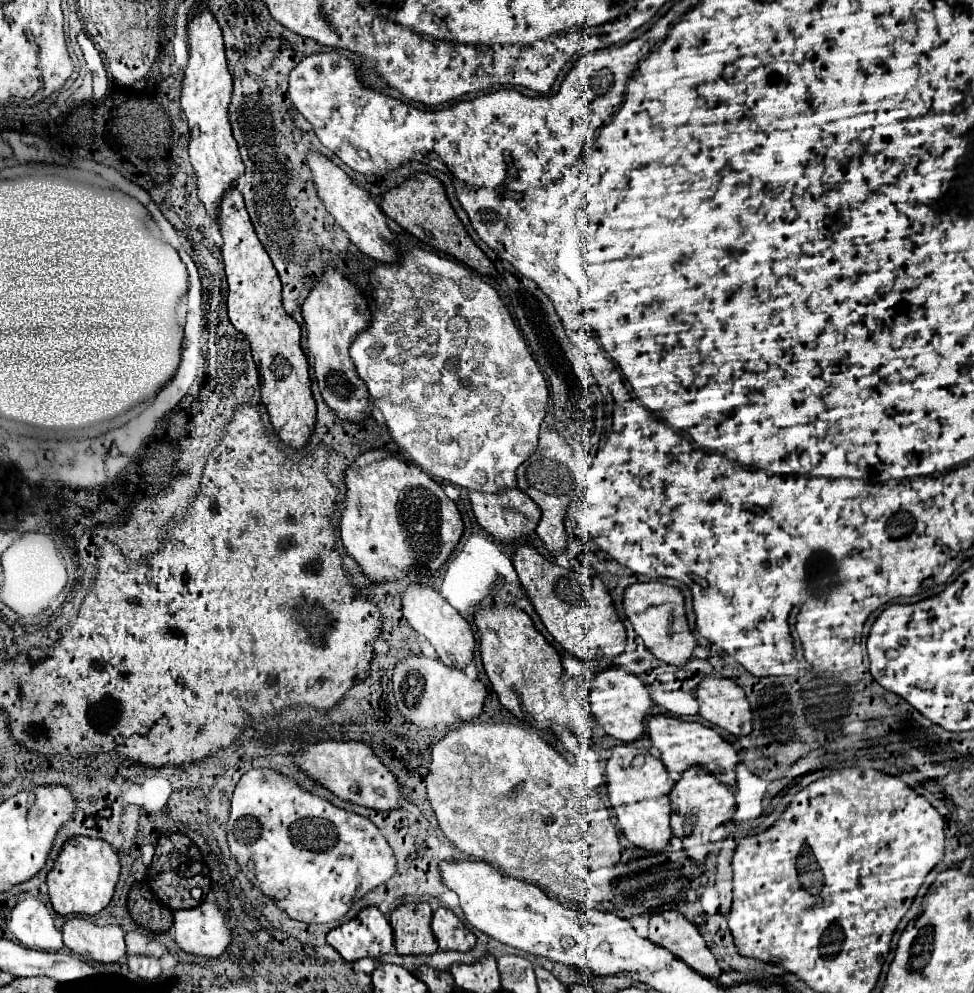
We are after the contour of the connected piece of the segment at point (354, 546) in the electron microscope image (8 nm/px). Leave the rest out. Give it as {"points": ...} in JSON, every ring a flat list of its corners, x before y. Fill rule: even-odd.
{"points":[[370,450,358,456,356,462,346,470,346,486,348,492,340,522,340,538,348,556,356,560,356,564,362,568,362,574,370,582,392,582,406,578,412,572,420,572,418,576,432,576,444,566,464,532,460,512,444,494,442,486,416,464,400,460,386,450]]}

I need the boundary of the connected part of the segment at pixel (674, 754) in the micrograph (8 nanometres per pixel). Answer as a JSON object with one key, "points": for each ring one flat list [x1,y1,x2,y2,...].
{"points":[[650,716,648,718,648,736,652,746,656,746,662,754,662,762,670,772,682,774,690,766,700,766,706,772,714,774,722,784,734,786,736,784,736,766,738,766,738,752,726,742,718,732,712,728,698,724,698,722,682,722,680,718,672,716]]}

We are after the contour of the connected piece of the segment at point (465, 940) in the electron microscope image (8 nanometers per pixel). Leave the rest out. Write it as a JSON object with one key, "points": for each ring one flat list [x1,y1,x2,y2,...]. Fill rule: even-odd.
{"points":[[438,908,432,916,432,932,442,950,472,950,476,944,476,936,456,918,452,910]]}

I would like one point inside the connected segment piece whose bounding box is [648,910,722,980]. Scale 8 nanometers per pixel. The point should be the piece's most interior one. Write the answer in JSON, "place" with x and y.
{"place":[669,929]}

